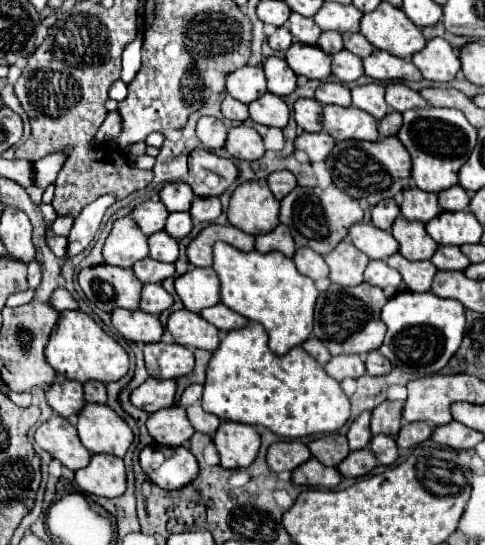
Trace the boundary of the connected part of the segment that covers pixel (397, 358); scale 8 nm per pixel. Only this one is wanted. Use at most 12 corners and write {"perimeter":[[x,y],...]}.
{"perimeter":[[396,293],[382,309],[380,353],[398,369],[438,373],[458,351],[464,305]]}

